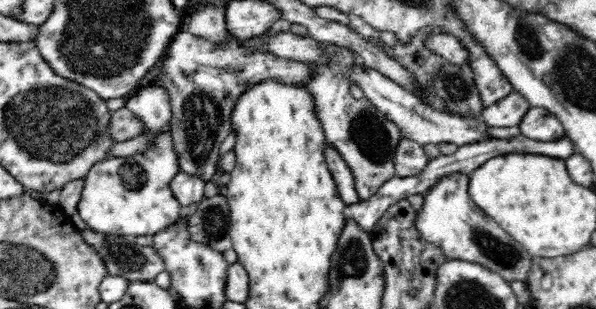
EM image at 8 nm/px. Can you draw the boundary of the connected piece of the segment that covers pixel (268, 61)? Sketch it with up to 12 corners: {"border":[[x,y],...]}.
{"border":[[173,37],[169,91],[180,171],[207,182],[243,93],[315,75],[295,59]]}

